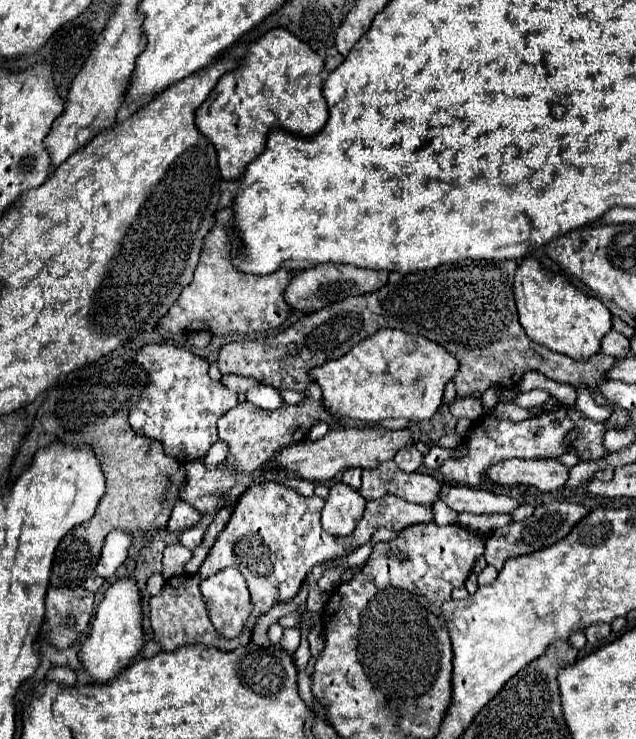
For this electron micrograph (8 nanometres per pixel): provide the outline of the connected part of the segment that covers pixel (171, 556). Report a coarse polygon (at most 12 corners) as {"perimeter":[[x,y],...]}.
{"perimeter":[[177,543],[163,551],[163,577],[183,575],[191,551],[177,551]]}

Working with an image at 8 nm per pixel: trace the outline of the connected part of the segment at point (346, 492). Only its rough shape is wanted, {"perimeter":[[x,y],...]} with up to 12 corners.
{"perimeter":[[343,483],[329,489],[323,531],[351,535],[365,499]]}

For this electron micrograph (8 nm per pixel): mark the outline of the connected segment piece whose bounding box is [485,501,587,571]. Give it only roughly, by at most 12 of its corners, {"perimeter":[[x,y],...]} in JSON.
{"perimeter":[[553,501],[529,519],[493,531],[485,561],[497,571],[509,557],[563,539],[587,515]]}

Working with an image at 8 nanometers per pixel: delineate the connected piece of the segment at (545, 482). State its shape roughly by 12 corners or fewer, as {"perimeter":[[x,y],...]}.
{"perimeter":[[509,459],[487,477],[501,485],[527,483],[539,491],[565,485],[559,459]]}

